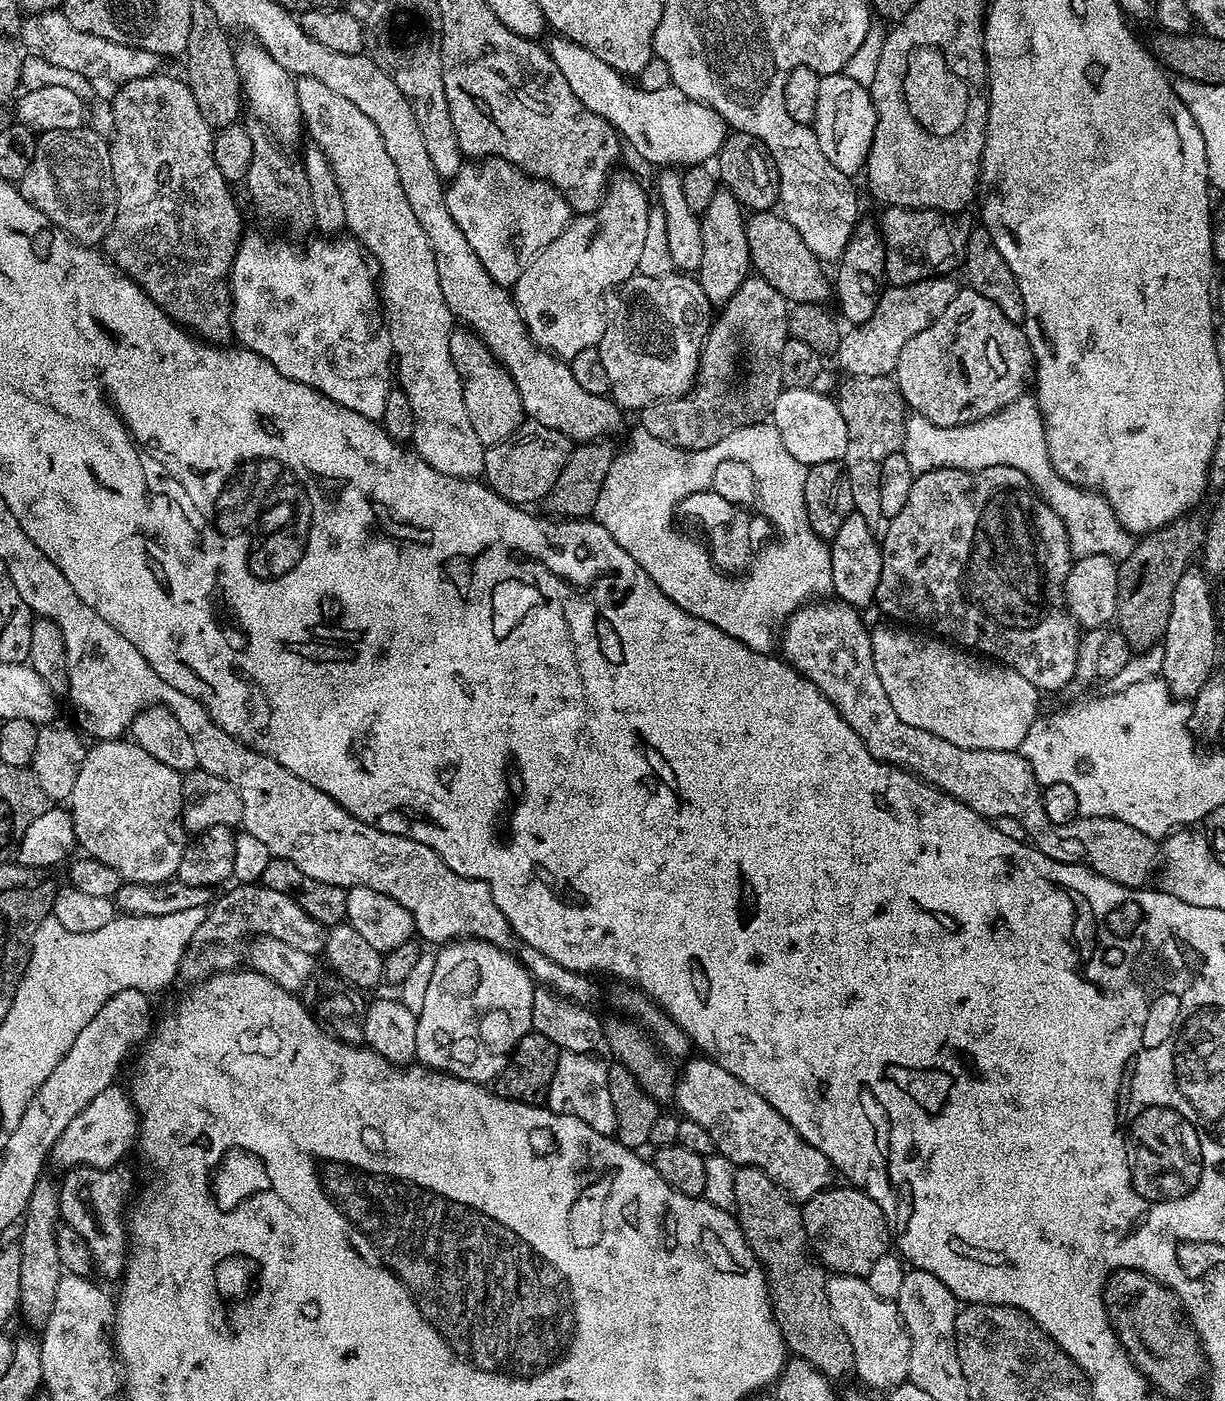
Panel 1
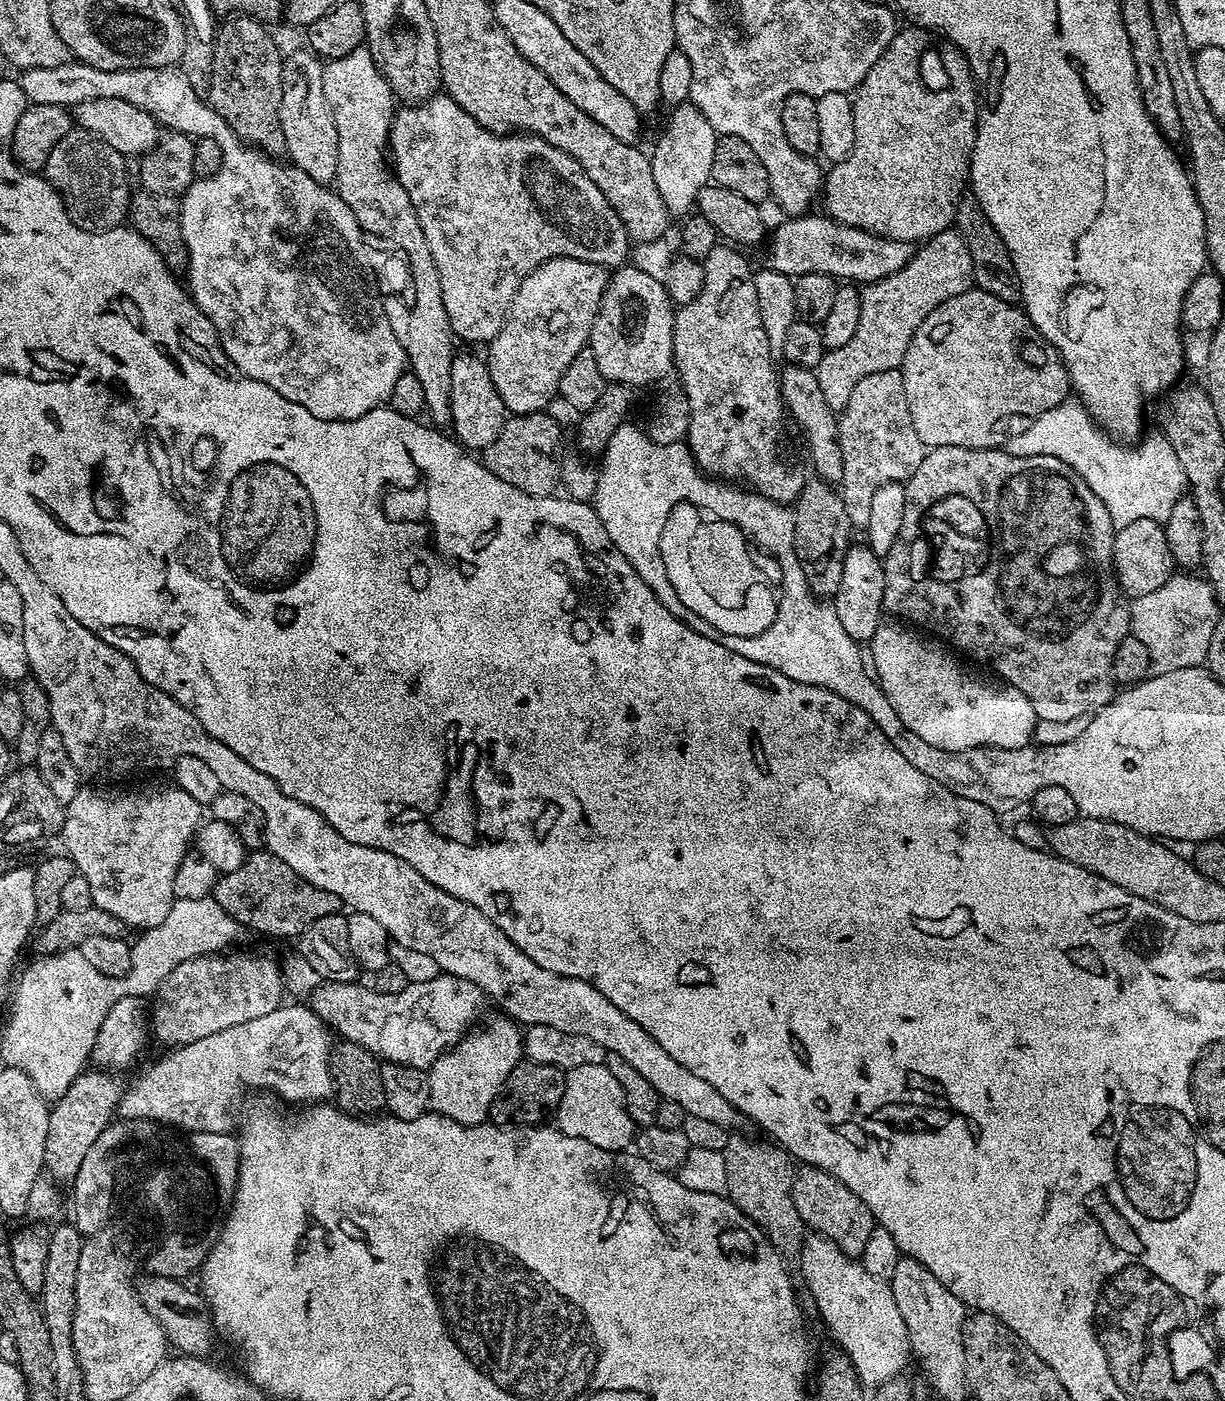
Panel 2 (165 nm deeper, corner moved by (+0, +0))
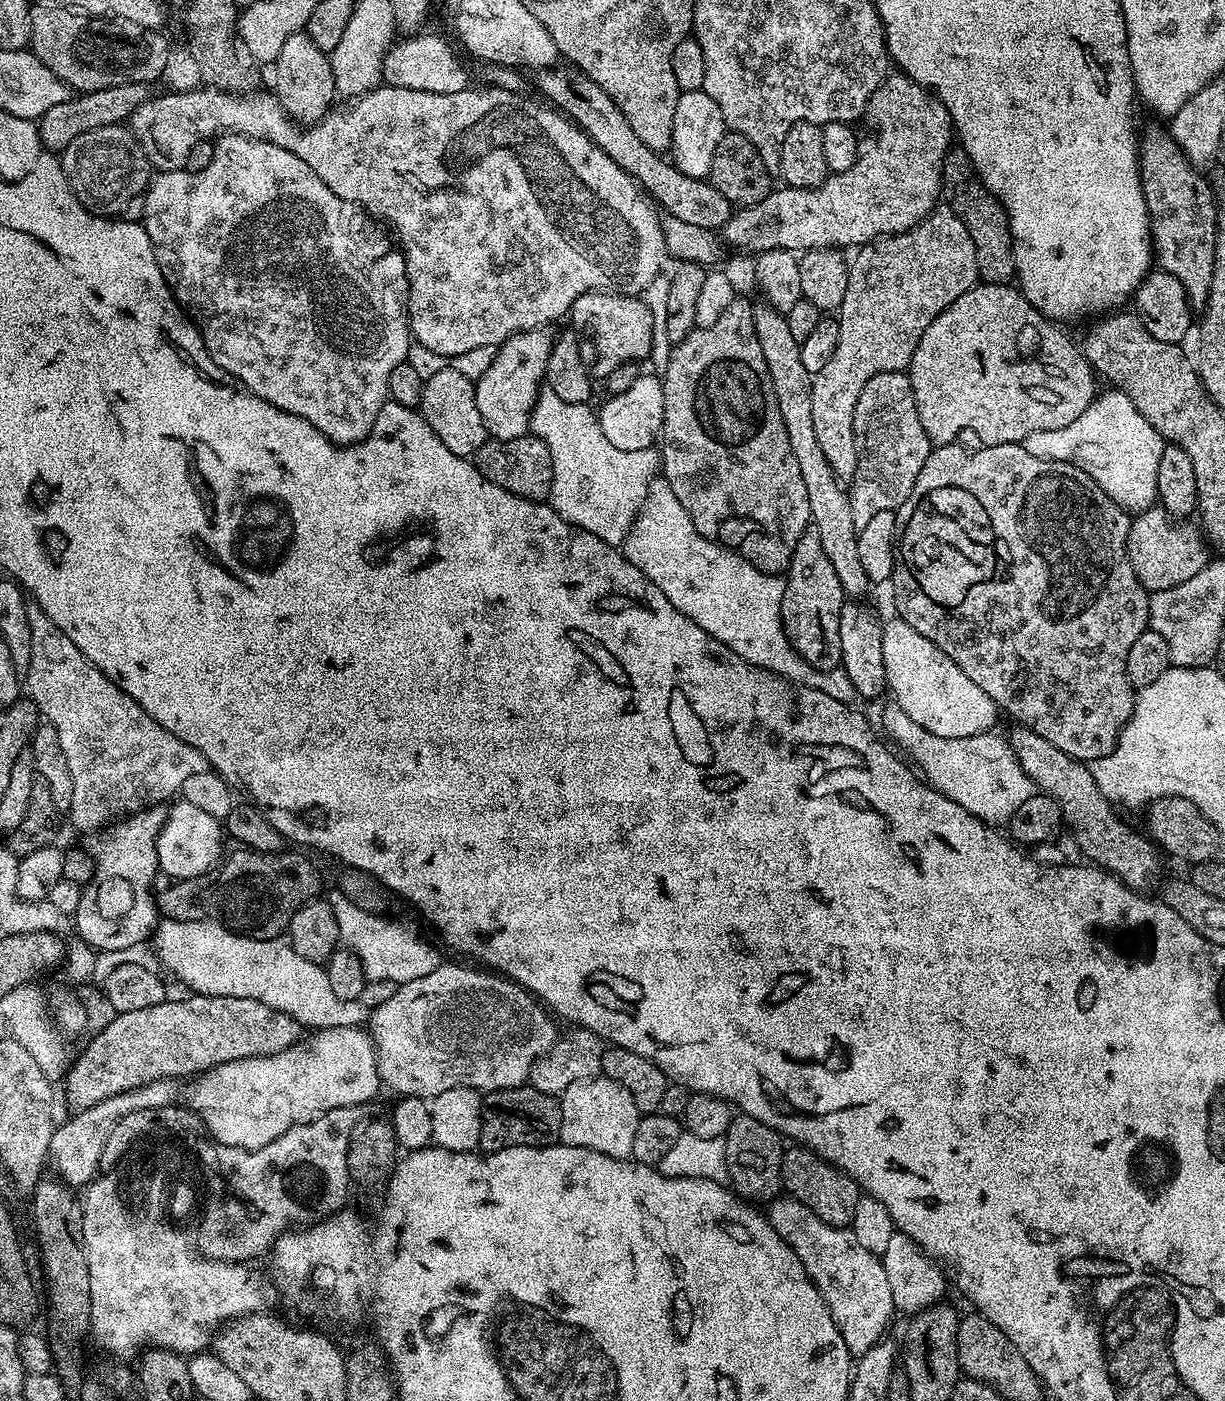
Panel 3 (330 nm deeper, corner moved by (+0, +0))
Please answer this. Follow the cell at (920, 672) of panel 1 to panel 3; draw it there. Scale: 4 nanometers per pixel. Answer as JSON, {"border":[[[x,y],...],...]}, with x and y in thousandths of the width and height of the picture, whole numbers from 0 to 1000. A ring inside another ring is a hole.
{"border":[[[734,441],[722,442],[720,450],[720,473],[723,475],[723,484],[725,485],[724,493],[728,494],[727,499],[736,505],[753,521],[764,524],[766,527],[789,527],[792,525],[798,525],[802,522],[809,522],[813,520],[813,511],[815,506],[808,495],[797,489],[785,478],[777,472],[759,455],[753,455],[746,447],[743,447]]]}

